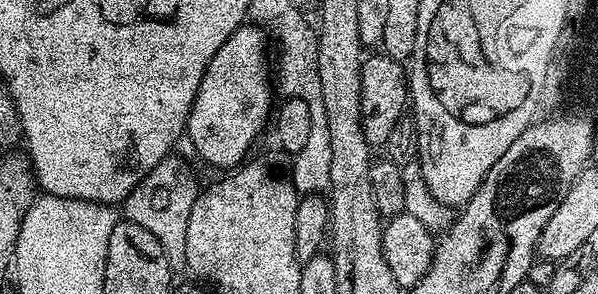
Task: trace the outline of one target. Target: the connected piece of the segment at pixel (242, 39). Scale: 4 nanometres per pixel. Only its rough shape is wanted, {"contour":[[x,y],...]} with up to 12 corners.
{"contour":[[244,23],[209,59],[185,137],[231,171],[273,117],[267,37]]}

